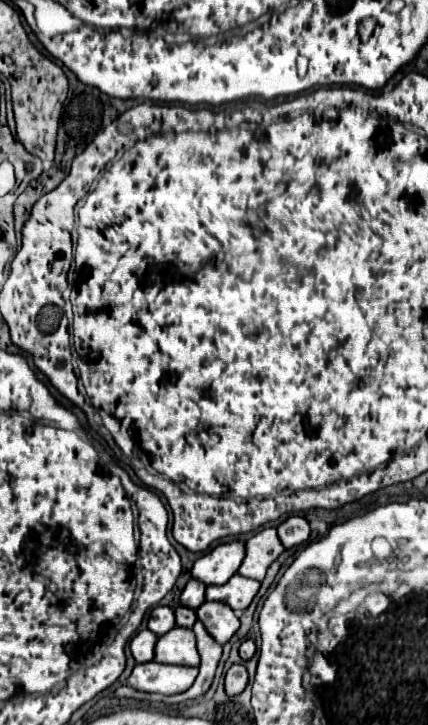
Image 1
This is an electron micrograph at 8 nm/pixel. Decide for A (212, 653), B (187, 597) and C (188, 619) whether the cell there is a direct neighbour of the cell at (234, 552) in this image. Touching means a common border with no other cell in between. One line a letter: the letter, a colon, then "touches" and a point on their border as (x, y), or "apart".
A: apart
B: touches (199, 580)
C: apart

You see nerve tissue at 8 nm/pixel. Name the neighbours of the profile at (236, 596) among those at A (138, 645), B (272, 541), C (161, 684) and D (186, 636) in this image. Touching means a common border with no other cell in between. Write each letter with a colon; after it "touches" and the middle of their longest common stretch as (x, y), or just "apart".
A: apart
B: touches (248, 577)
C: apart
D: apart

